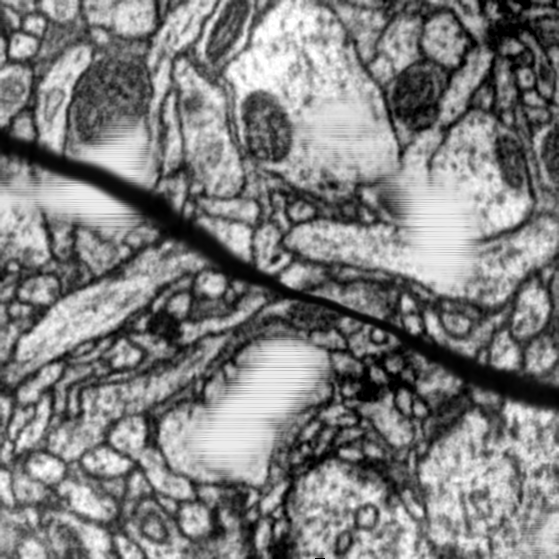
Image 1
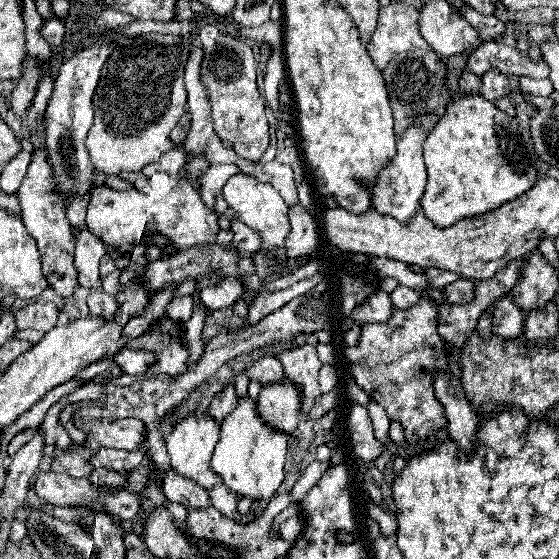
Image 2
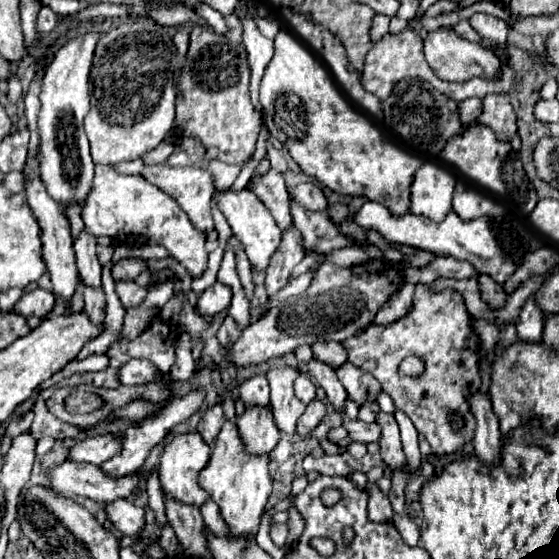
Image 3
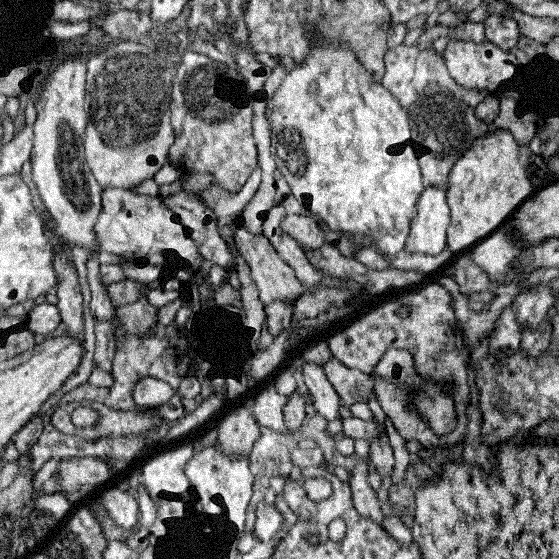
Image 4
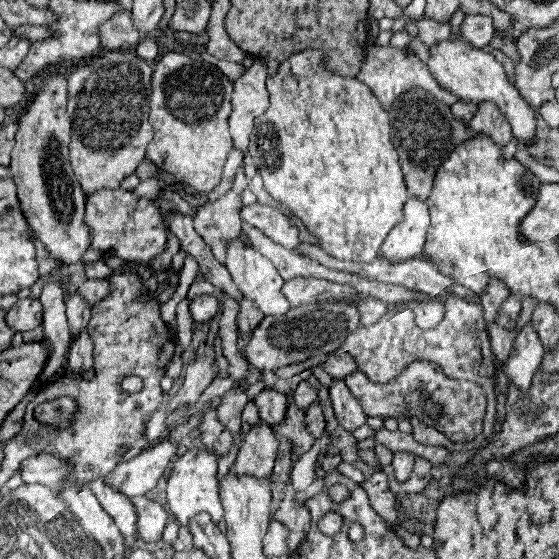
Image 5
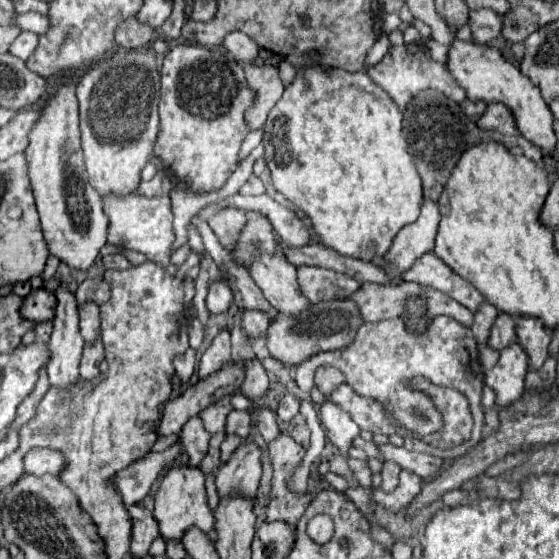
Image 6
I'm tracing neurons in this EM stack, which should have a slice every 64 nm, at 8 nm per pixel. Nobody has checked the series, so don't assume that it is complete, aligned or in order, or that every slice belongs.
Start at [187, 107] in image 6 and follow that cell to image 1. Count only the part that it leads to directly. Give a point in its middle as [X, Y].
[203, 107]

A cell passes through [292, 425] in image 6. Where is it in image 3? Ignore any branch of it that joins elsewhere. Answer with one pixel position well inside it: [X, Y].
[316, 410]

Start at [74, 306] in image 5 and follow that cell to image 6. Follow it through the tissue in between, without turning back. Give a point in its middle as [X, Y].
[90, 328]

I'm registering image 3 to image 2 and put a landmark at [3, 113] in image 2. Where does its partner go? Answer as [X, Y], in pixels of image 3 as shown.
[0, 97]

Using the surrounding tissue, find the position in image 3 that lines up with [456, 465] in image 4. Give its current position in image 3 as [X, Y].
[468, 472]

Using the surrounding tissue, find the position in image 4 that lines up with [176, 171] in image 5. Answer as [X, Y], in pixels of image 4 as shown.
[199, 178]

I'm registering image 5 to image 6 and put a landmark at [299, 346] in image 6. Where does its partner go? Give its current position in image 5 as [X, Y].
[287, 354]

